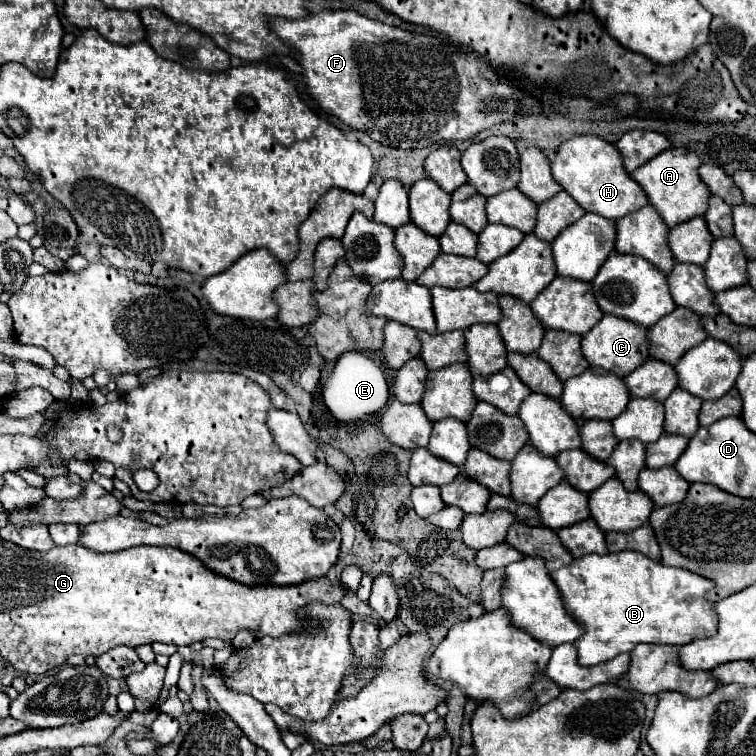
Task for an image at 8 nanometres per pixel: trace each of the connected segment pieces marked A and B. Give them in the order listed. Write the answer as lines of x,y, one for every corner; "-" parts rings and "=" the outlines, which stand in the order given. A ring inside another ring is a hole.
670,147
668,151
656,155
652,161
644,163
642,167
638,167
638,171
632,173
632,179
642,185
642,189
650,199
650,205
662,215
668,227
676,227
692,217
706,213
708,199
712,193
698,175
700,165
702,161
694,151
686,147
=
620,551
606,555
586,555
574,559
574,563
552,573
556,581
566,611
584,625
584,633
574,641
578,649
580,665
598,665
614,659
620,653
632,651
638,643
654,643
654,645
686,645
700,637
716,635
718,631
718,615
714,603
710,603
704,595
714,587
714,581
692,571
680,567
668,567
660,561
648,559
640,551

